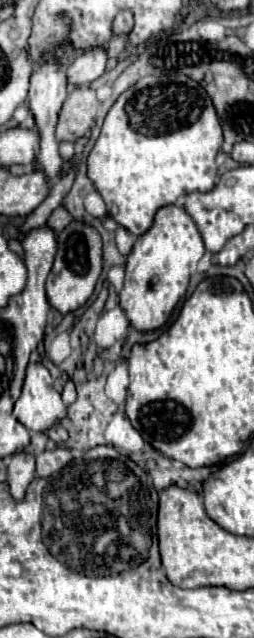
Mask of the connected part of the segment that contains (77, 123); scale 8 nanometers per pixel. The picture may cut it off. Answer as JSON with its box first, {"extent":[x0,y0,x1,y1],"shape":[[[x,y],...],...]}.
{"extent":[55,86,99,142],"shape":[[[89,86],[75,88],[67,96],[67,100],[61,108],[57,132],[55,132],[57,140],[75,142],[83,134],[87,134],[97,116],[97,108],[99,108],[99,100],[97,100],[93,88],[89,88]]]}

